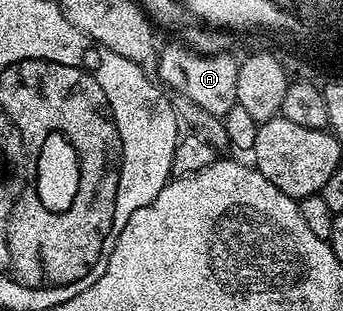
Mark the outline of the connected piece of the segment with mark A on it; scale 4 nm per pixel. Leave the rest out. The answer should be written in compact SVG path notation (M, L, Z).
M181 42L178 43L170 43L167 47L165 44L161 48L158 56L157 78L171 92L179 91L187 94L189 100L206 109L208 113L219 117L226 115L228 109L232 109L237 103L239 60L234 60L230 53L199 53Z

